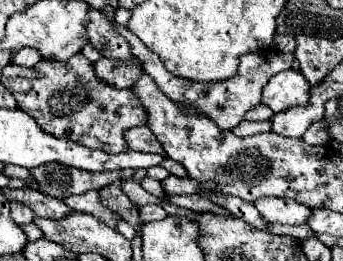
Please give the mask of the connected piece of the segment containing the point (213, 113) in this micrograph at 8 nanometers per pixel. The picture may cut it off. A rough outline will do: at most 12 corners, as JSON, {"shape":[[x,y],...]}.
{"shape":[[127,27],[133,55],[171,101],[185,101],[219,129],[233,129],[261,103],[293,53],[275,47],[241,57],[229,81],[171,75]]}

